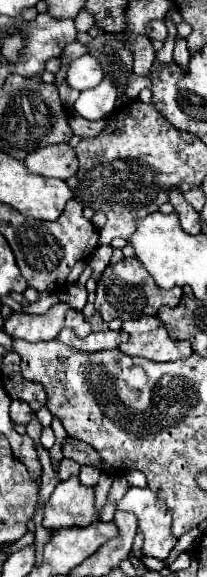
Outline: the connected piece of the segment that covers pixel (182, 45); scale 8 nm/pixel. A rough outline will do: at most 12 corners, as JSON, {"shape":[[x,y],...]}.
{"shape":[[176,39],[174,61],[186,69],[190,53],[186,39]]}

